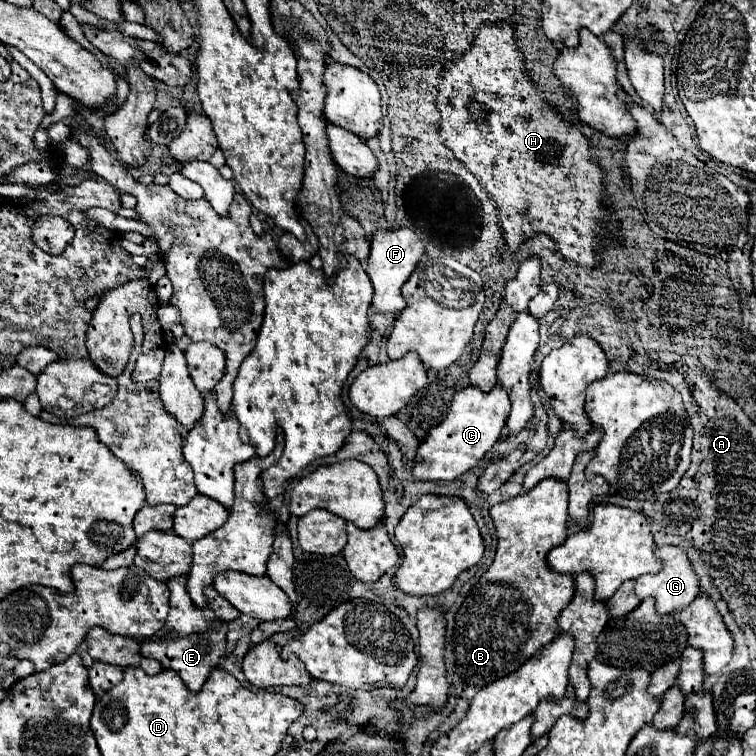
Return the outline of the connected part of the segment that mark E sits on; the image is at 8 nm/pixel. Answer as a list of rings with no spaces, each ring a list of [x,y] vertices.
[[[219,621],[219,629],[209,629],[209,633],[195,633],[189,637],[169,637],[169,641],[145,641],[141,645],[141,653],[145,657],[157,659],[165,669],[173,669],[189,687],[189,691],[199,691],[211,669],[219,665],[225,653],[225,635],[227,623]]]

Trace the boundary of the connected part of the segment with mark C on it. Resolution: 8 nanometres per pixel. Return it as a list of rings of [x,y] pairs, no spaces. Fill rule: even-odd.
[[[471,385],[461,389],[451,401],[447,419],[441,425],[433,427],[417,447],[417,455],[413,459],[413,469],[411,469],[413,479],[453,481],[465,475],[467,471],[471,471],[473,467],[477,467],[477,463],[499,439],[509,409],[511,409],[511,401],[501,387],[493,387],[489,393],[483,393],[481,389],[475,389]]]

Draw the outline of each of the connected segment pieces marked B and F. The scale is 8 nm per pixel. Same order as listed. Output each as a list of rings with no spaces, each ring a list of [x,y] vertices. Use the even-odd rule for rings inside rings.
[[[545,479],[531,491],[517,495],[505,503],[497,503],[489,509],[489,515],[495,525],[497,533],[497,553],[491,567],[481,575],[479,583],[467,593],[465,601],[461,603],[455,615],[455,639],[453,639],[453,653],[455,653],[455,673],[463,681],[477,681],[467,683],[473,687],[483,687],[489,681],[497,681],[509,673],[515,673],[523,665],[523,661],[531,659],[541,647],[555,639],[555,619],[565,609],[575,593],[573,577],[557,575],[545,565],[547,553],[561,545],[567,539],[567,485],[555,479]]]
[[[379,229],[371,235],[371,251],[369,251],[369,257],[363,263],[363,267],[375,287],[375,295],[373,295],[373,303],[371,303],[371,309],[375,313],[395,313],[397,315],[405,307],[405,299],[401,297],[401,287],[413,273],[413,269],[419,263],[423,253],[425,253],[423,243],[421,243],[419,235],[411,229],[397,229],[397,231]]]

